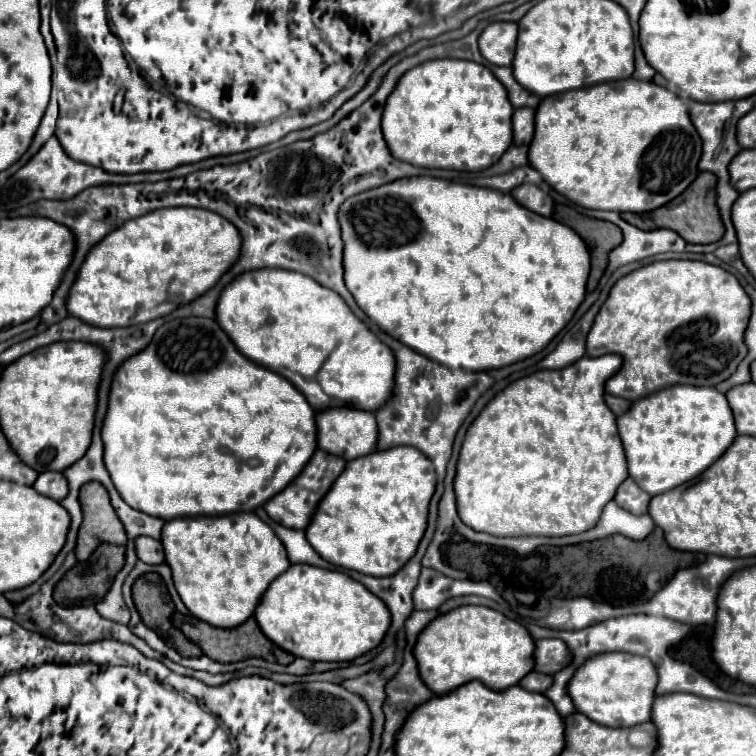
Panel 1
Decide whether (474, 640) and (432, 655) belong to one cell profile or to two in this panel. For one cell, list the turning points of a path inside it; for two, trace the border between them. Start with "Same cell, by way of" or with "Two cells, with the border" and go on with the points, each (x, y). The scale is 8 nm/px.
Same cell, by way of (461, 653)

